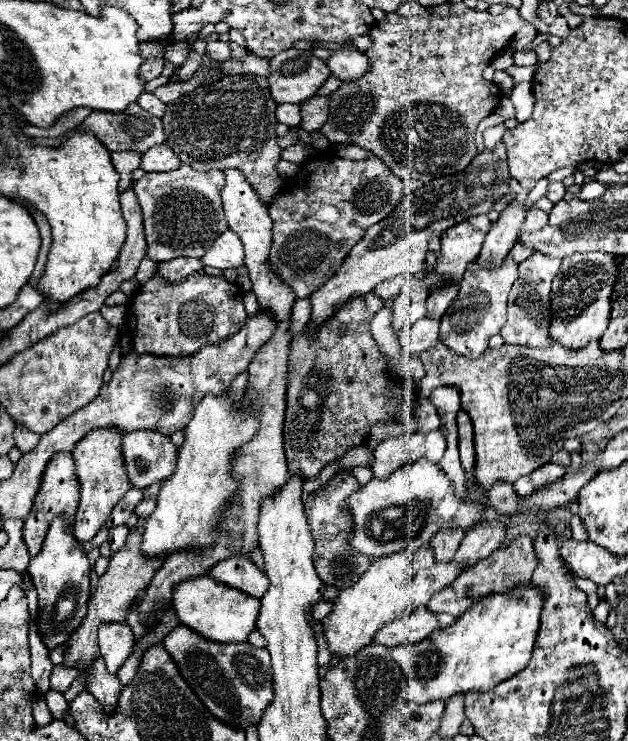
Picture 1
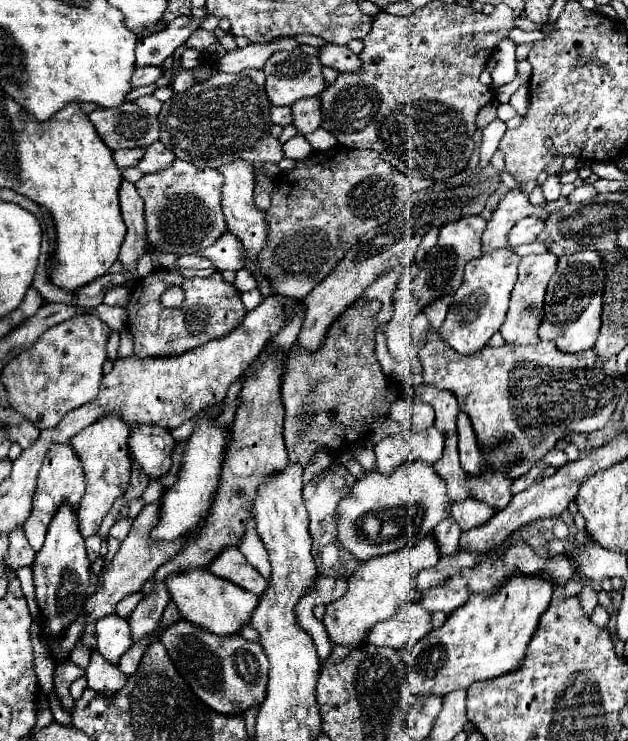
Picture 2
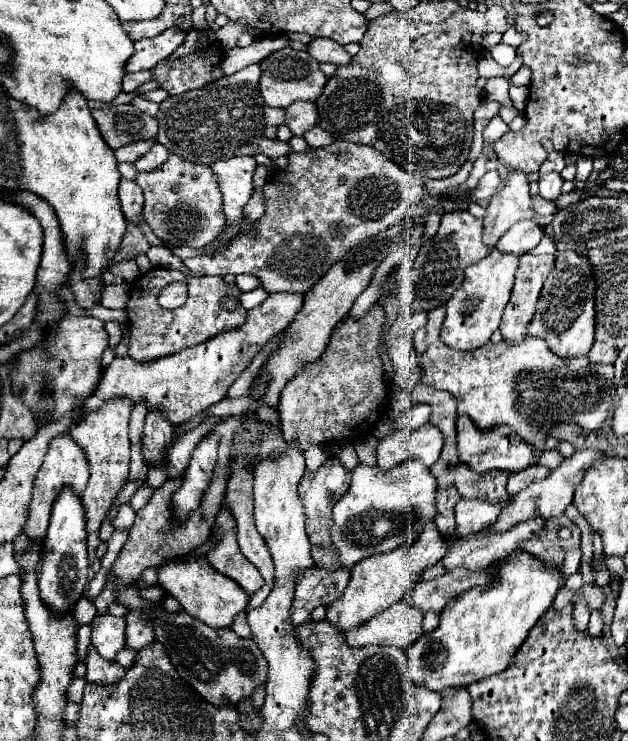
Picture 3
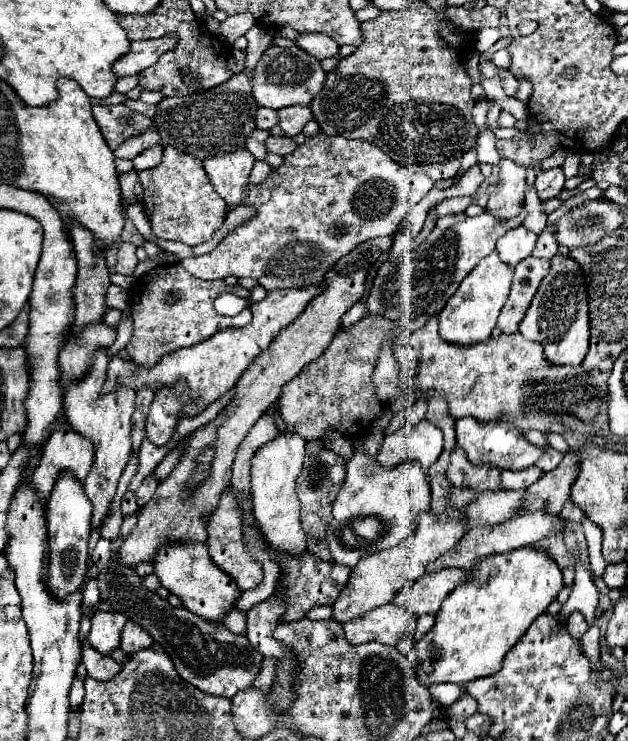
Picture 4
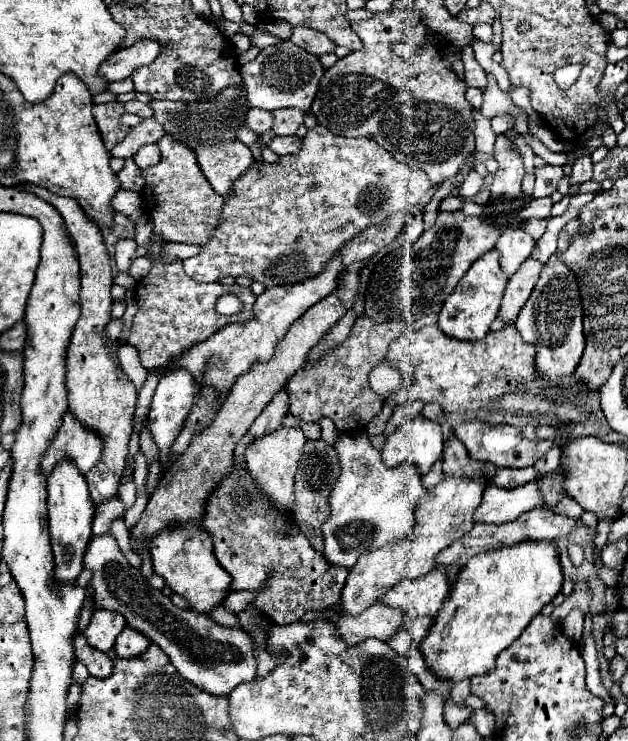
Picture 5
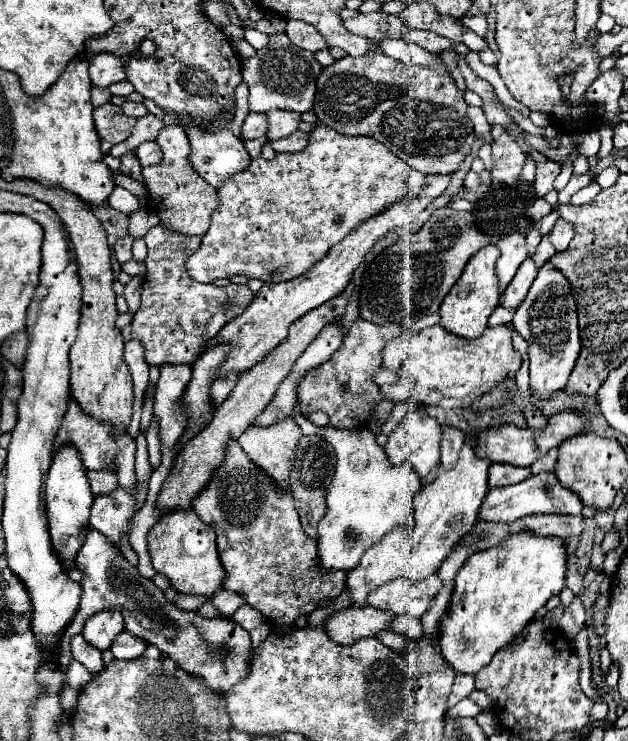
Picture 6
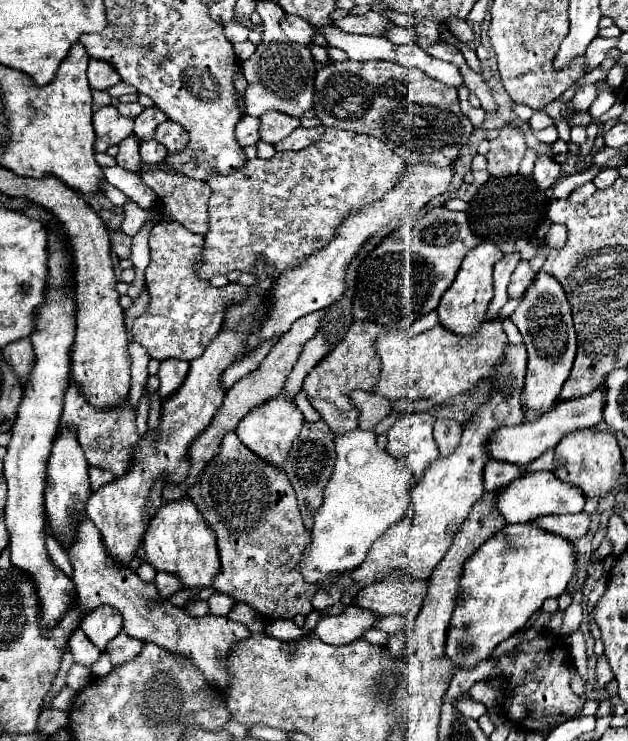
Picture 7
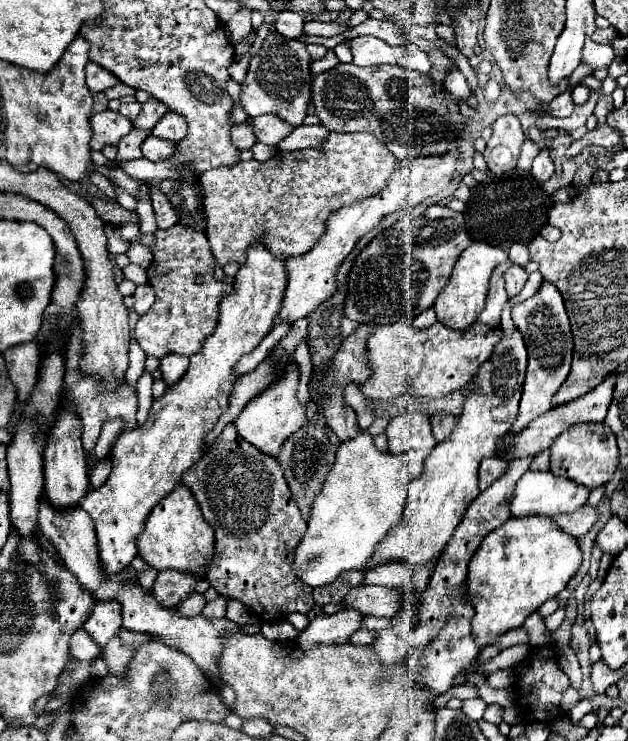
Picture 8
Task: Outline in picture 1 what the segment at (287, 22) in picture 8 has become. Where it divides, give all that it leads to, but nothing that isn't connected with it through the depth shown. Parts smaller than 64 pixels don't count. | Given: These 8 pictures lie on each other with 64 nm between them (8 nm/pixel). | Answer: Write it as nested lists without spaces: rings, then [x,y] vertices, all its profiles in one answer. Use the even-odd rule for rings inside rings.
[[[340,48],[340,50],[332,50],[332,56],[326,60],[326,66],[340,80],[354,80],[364,76],[364,72],[368,70],[368,58],[362,52]]]

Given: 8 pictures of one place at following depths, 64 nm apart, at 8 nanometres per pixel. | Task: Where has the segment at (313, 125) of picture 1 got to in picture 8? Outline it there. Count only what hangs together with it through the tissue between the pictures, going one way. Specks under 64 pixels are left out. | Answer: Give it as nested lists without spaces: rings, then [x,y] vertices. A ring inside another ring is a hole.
[[[272,114],[256,116],[256,118],[250,118],[248,122],[252,122],[256,142],[262,142],[268,146],[276,146],[278,142],[282,142],[282,138],[286,138],[294,130],[288,122],[280,120],[278,116],[272,116]]]

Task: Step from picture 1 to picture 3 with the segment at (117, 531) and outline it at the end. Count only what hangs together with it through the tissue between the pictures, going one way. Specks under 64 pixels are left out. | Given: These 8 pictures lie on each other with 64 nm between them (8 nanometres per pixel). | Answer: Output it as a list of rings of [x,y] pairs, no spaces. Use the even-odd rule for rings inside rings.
[[[124,502],[124,504],[120,506],[120,510],[118,510],[118,514],[116,514],[114,526],[116,526],[116,528],[130,528],[132,522],[134,522],[134,516],[136,516],[136,512],[134,512],[134,508],[130,506],[130,502]]]

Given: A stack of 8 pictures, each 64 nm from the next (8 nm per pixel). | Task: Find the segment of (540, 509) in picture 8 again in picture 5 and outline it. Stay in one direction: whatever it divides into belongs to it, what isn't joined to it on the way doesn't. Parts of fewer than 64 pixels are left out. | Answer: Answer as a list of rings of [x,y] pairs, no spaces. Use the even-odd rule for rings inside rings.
[[[538,480],[526,482],[516,488],[498,488],[488,484],[480,508],[474,514],[474,522],[504,524],[516,520],[520,514],[532,508],[546,508]],[[562,494],[558,504],[550,510],[556,512],[556,514],[570,514],[572,518],[580,518],[580,514],[582,514],[580,506],[576,506],[576,502],[572,502],[572,498],[568,498],[568,494]]]

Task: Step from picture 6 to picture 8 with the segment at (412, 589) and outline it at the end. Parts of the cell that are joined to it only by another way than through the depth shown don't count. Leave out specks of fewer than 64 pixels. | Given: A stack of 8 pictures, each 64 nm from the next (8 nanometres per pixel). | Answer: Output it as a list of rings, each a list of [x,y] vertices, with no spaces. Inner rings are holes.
[[[360,584],[346,594],[342,604],[352,610],[360,610],[360,614],[364,614],[364,616],[392,618],[396,614],[396,610],[402,606],[402,600],[404,600],[404,596],[400,590]]]

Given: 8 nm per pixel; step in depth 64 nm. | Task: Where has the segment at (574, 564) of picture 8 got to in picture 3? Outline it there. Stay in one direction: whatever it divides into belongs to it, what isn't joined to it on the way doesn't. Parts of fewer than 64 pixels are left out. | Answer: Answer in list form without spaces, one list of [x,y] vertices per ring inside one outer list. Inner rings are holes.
[[[518,550],[506,560],[496,562],[486,586],[452,598],[440,614],[438,628],[420,636],[408,648],[408,680],[438,692],[448,686],[462,688],[502,672],[538,618],[552,606],[560,582],[562,578],[556,570],[526,550]]]

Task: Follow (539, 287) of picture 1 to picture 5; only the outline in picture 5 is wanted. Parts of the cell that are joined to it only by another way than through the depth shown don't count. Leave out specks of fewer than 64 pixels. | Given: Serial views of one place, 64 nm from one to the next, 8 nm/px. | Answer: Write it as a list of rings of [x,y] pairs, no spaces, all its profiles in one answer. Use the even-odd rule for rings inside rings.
[[[528,258],[522,262],[522,266],[518,268],[518,272],[508,280],[504,298],[502,298],[502,306],[500,306],[500,316],[504,316],[508,322],[512,324],[520,312],[520,308],[524,306],[524,302],[528,300],[534,284],[538,282],[542,264],[536,262],[534,258]]]

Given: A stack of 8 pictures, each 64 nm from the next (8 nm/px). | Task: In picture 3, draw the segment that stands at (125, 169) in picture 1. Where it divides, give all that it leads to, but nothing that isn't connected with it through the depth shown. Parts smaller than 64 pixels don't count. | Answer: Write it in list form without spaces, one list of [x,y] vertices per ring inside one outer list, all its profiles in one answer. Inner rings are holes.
[[[152,140],[152,142],[132,142],[130,146],[124,146],[124,148],[116,150],[116,160],[118,162],[134,162],[142,154],[146,154],[154,144],[156,144],[156,140]]]

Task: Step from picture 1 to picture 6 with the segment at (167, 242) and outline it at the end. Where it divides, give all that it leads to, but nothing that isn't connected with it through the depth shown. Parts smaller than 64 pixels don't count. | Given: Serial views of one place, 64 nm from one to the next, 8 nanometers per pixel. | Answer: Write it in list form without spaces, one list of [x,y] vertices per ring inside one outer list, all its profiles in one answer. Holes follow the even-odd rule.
[[[164,126],[156,138],[156,142],[162,146],[164,158],[160,164],[150,166],[150,168],[142,168],[142,176],[144,176],[144,184],[148,188],[150,200],[148,206],[150,210],[154,210],[160,216],[160,224],[174,230],[174,232],[182,232],[182,234],[190,234],[190,236],[204,236],[208,232],[210,226],[210,216],[214,212],[216,204],[216,190],[212,186],[208,186],[208,182],[204,182],[194,170],[192,166],[188,166],[188,154],[190,154],[190,144],[186,138],[186,132],[182,130],[182,126]]]

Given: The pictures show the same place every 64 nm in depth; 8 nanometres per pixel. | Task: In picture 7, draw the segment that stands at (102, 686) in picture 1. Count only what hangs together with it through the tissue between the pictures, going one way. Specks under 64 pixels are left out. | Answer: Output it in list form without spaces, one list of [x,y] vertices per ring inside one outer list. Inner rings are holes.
[[[80,628],[74,630],[74,634],[72,634],[70,640],[68,640],[68,646],[70,646],[70,652],[72,652],[72,656],[74,656],[74,662],[80,662],[80,664],[84,664],[84,666],[92,666],[92,664],[98,660],[98,656],[102,654],[102,652],[88,640],[88,636],[86,636]]]

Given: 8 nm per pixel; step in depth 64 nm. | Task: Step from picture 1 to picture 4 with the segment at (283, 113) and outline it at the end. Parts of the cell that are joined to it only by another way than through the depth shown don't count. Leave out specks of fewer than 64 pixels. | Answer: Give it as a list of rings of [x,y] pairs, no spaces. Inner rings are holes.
[[[258,108],[254,118],[256,118],[256,128],[260,128],[260,130],[270,130],[278,122],[276,110],[272,110],[272,108]]]

